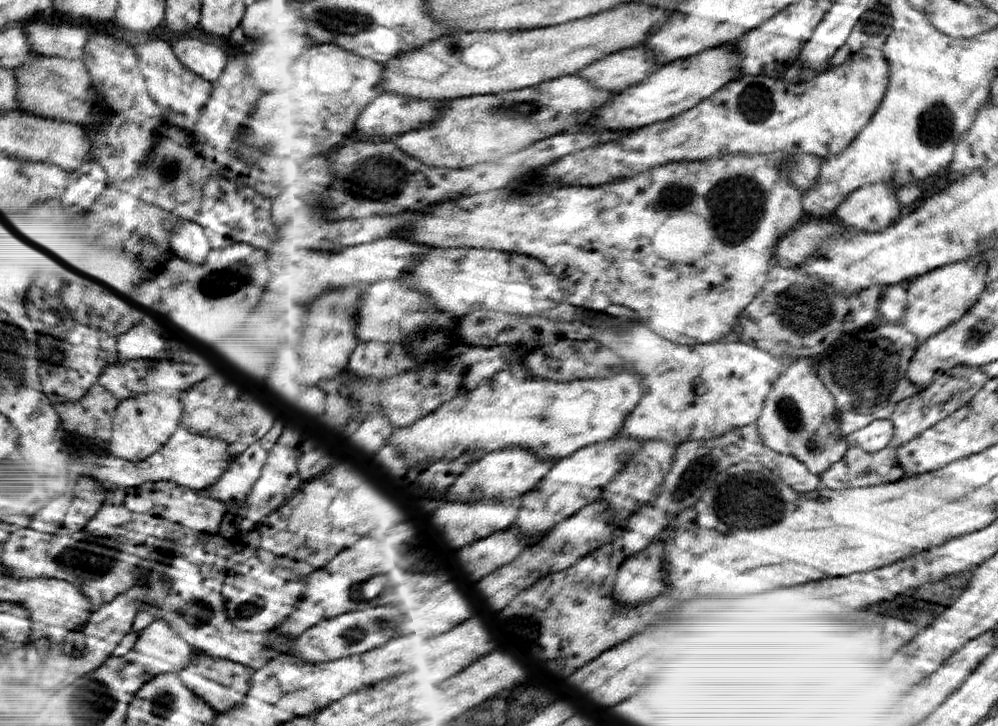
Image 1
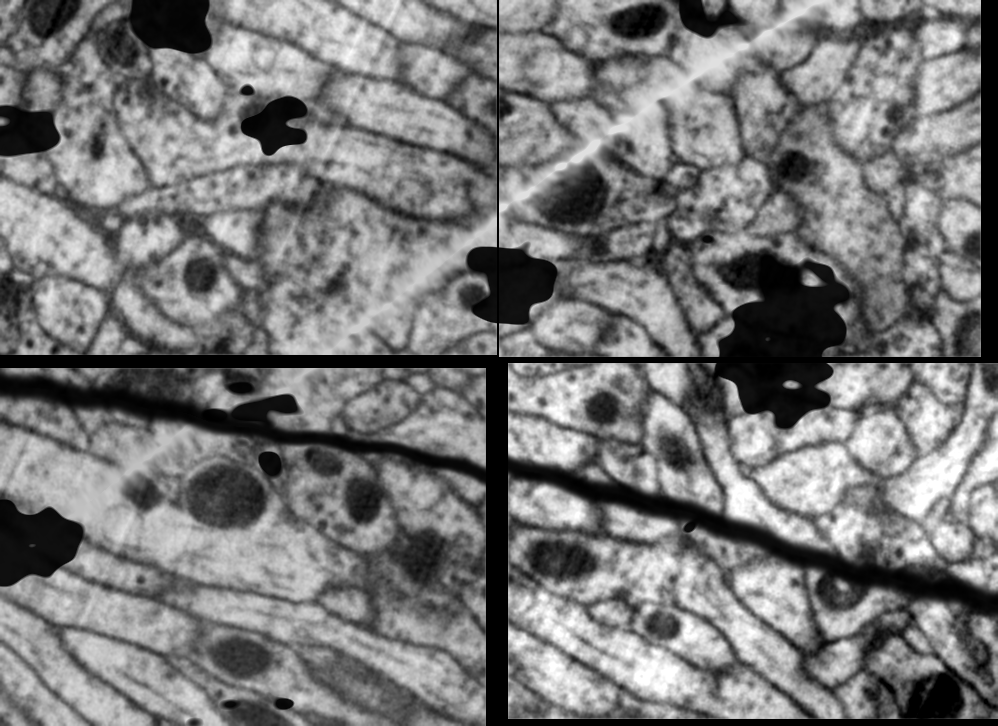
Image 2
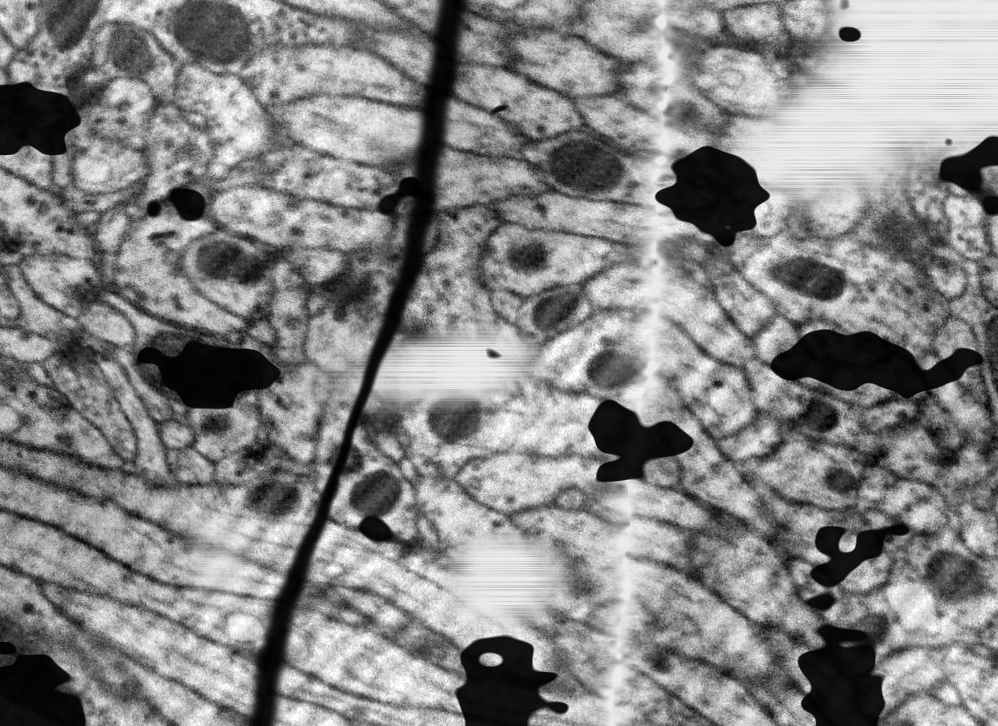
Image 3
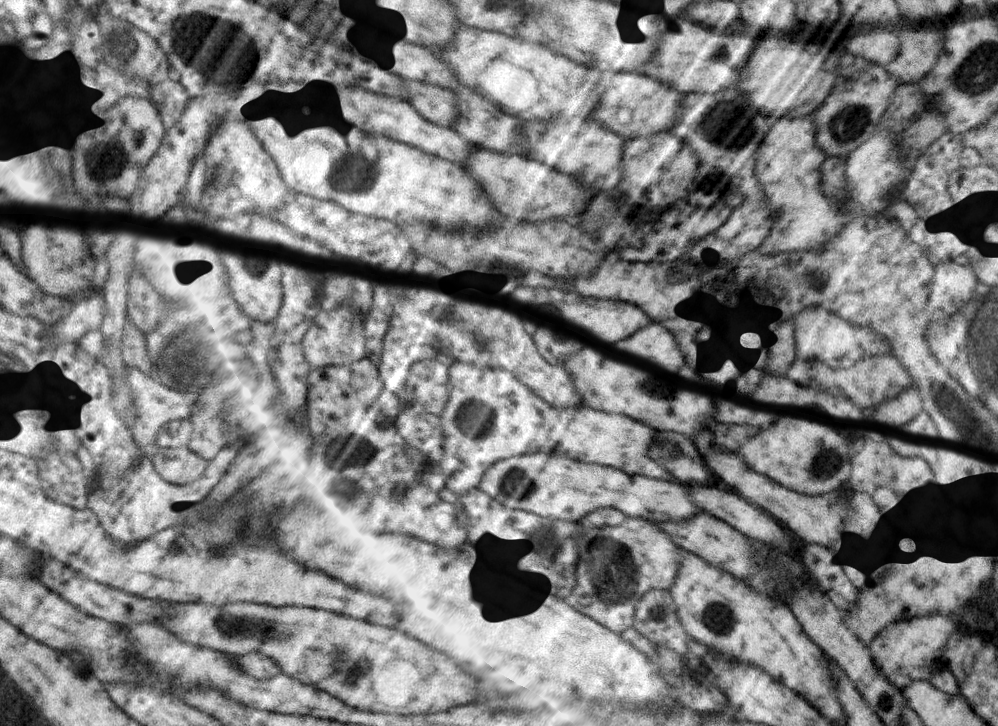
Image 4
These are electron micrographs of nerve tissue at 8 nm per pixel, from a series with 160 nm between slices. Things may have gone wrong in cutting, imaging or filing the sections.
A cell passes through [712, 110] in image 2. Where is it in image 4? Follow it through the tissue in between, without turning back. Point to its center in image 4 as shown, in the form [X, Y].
[801, 222]

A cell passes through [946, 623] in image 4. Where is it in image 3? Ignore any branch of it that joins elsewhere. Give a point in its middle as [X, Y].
[914, 671]

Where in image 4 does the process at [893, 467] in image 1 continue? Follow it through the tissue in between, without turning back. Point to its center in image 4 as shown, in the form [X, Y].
[176, 466]

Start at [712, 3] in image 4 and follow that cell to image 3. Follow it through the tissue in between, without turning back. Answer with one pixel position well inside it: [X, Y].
[698, 21]

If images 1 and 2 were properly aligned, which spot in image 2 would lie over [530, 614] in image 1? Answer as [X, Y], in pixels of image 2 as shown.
[417, 602]

